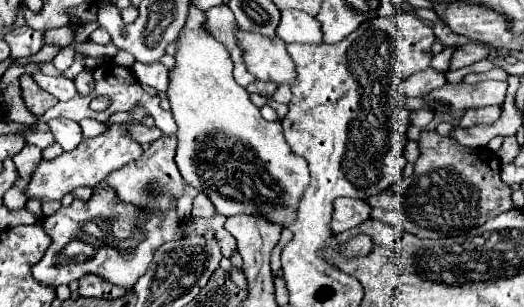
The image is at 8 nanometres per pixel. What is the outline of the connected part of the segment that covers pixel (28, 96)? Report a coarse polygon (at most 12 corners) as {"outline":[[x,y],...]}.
{"outline":[[21,75],[27,109],[41,117],[57,97],[41,89],[31,75]]}

